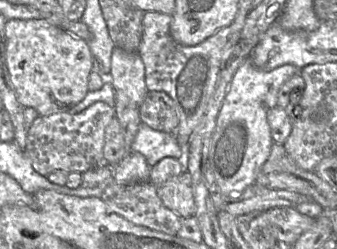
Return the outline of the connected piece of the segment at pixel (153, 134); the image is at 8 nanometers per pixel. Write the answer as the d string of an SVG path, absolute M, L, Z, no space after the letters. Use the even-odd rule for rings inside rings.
M141 123L131 146L132 151L141 153L152 167L165 157L182 160L186 147L181 146L174 133L154 130Z

